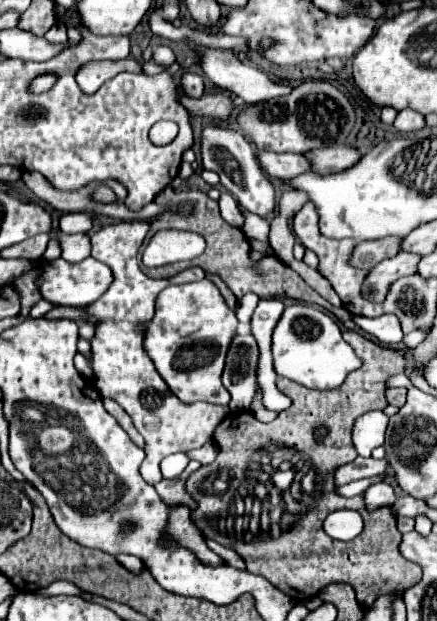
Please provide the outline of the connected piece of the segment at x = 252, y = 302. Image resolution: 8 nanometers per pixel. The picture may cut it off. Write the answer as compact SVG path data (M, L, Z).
M251 292L245 294L245 296L237 302L238 334L246 334L250 331L251 316L253 316L253 310L255 310L257 302L259 302L259 298L257 298L255 294L251 294Z

